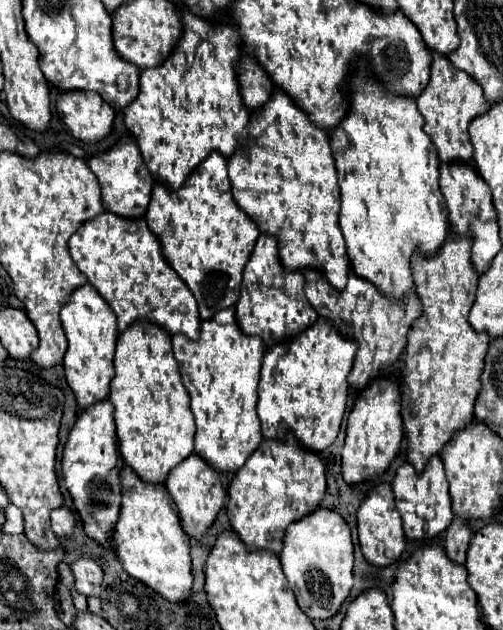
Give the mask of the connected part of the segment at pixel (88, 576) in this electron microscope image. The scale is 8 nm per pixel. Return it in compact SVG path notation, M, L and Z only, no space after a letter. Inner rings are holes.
M79 558L77 562L71 564L71 572L75 576L75 590L79 594L83 594L85 598L99 596L103 572L101 572L101 568L99 568L99 564L95 560Z

